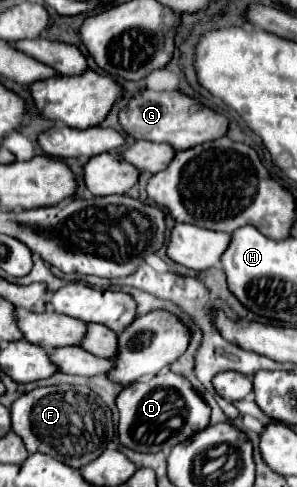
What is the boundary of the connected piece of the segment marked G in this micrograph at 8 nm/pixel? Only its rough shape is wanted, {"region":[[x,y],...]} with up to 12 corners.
{"region":[[144,90],[120,112],[136,140],[188,150],[228,118],[180,92]]}

